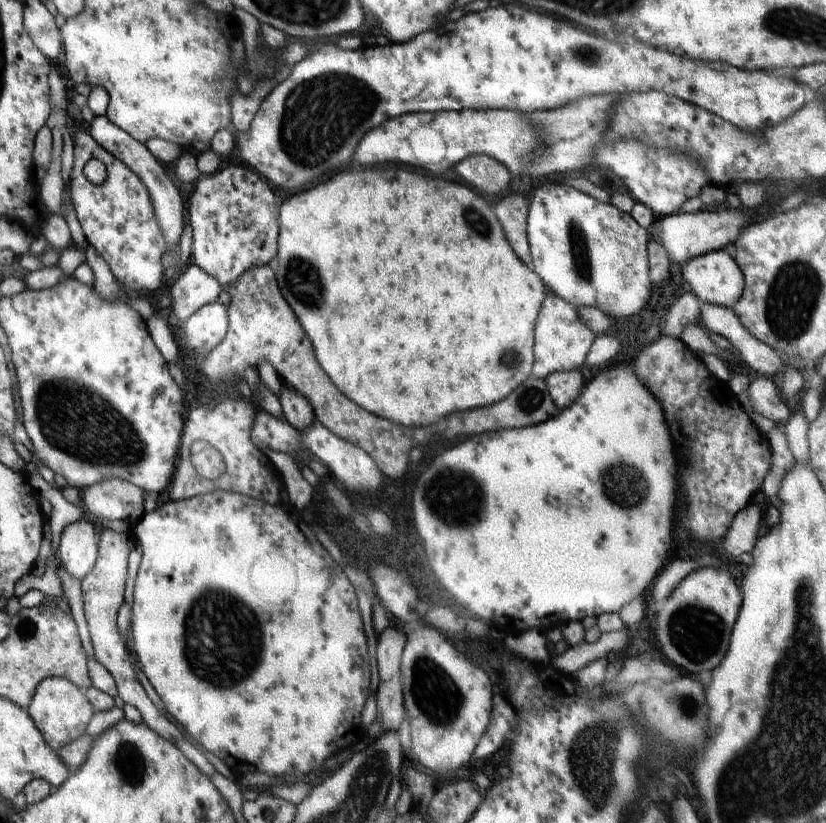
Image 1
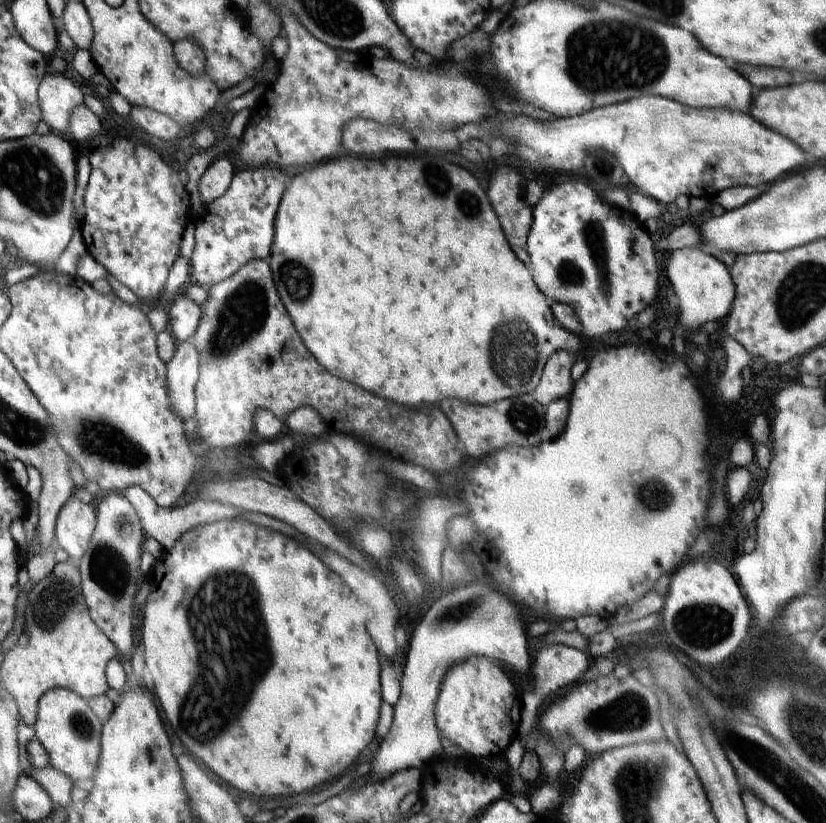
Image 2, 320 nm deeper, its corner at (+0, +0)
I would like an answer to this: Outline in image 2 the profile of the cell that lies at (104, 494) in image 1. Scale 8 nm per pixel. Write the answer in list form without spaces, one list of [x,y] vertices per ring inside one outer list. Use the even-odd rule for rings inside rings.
[[[132,485],[120,493],[130,501],[134,510],[138,513],[139,521],[141,522],[144,534],[146,537],[155,538],[164,550],[170,550],[175,542],[186,532],[197,526],[204,526],[210,523],[215,523],[224,519],[232,519],[241,517],[244,513],[240,509],[235,509],[233,506],[225,505],[214,501],[202,501],[197,499],[184,507],[162,508],[158,506],[154,499],[138,485]]]

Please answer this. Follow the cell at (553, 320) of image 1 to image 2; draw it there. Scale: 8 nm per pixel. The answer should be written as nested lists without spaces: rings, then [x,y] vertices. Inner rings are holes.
[[[566,351],[555,352],[545,364],[534,398],[546,408],[551,402],[566,399],[572,392],[574,380],[571,368],[575,360]]]

